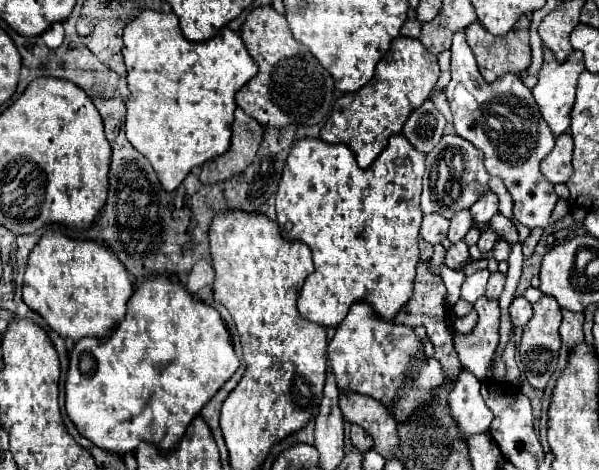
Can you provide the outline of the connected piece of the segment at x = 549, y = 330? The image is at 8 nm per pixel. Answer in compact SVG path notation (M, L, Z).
M544 294L534 304L534 316L524 326L522 340L520 340L520 350L518 350L522 374L538 390L544 390L548 386L548 380L552 378L554 370L558 368L558 350L560 350L560 344L562 344L560 334L558 334L560 324L562 324L562 308L560 308L560 304L552 296Z

